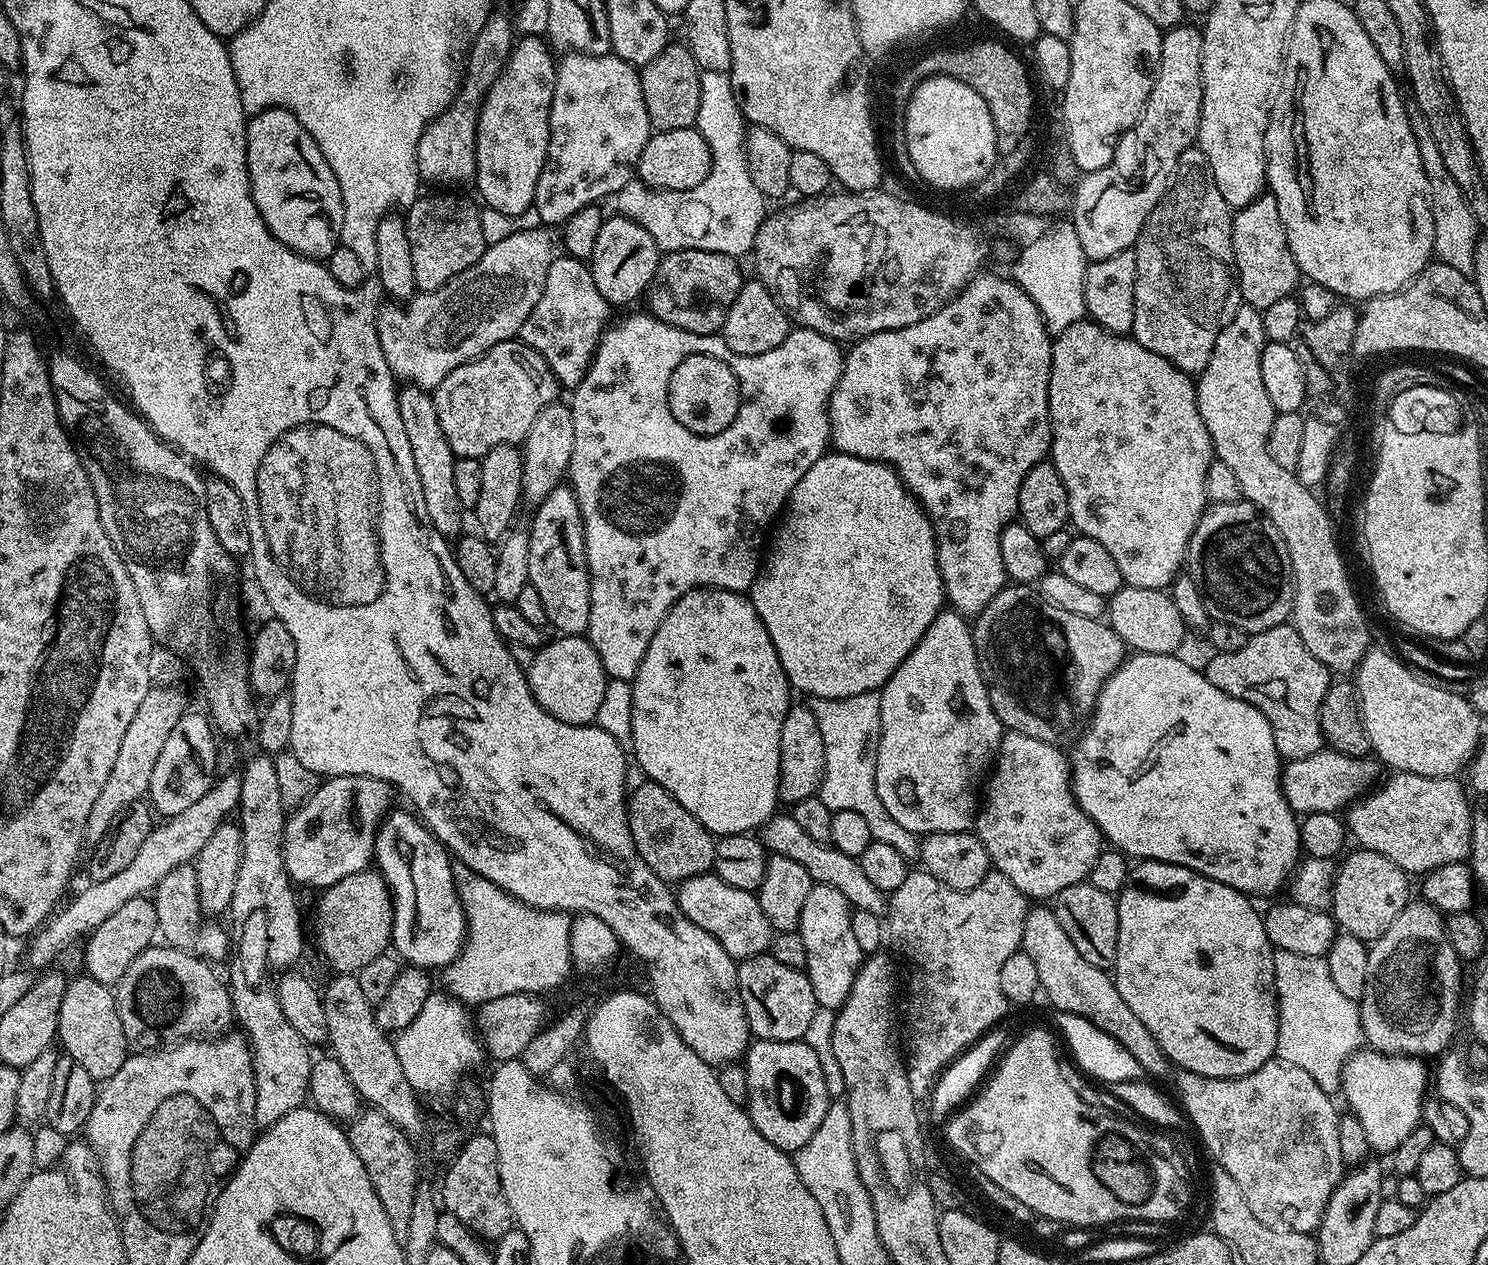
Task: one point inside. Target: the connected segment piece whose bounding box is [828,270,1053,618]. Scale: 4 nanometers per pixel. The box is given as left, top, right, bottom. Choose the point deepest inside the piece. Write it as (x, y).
(957, 403)

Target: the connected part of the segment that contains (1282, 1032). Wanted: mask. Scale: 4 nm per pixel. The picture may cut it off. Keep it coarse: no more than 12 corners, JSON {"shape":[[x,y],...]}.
{"shape":[[1273,951],[1276,1056],[1339,1093],[1365,1043],[1325,957]]}

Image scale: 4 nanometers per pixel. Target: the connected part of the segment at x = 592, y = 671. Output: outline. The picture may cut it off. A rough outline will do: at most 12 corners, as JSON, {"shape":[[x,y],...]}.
{"shape":[[584,636],[549,639],[526,675],[538,706],[591,725],[610,678]]}

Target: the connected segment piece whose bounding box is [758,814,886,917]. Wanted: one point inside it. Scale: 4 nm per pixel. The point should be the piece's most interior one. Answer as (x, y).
(780, 835)

